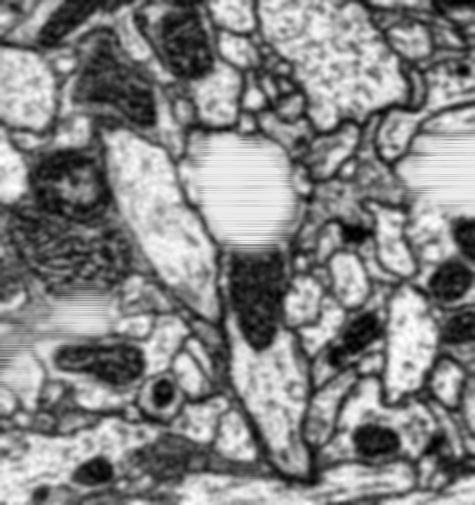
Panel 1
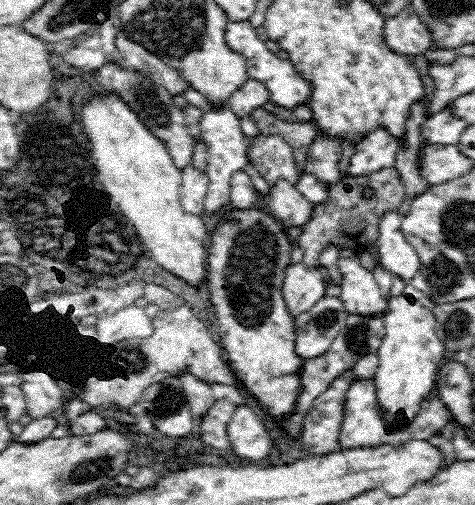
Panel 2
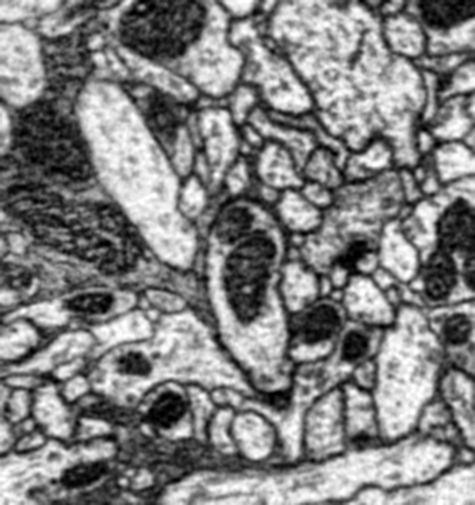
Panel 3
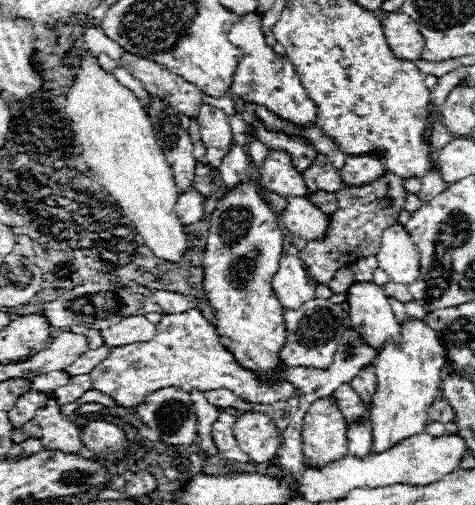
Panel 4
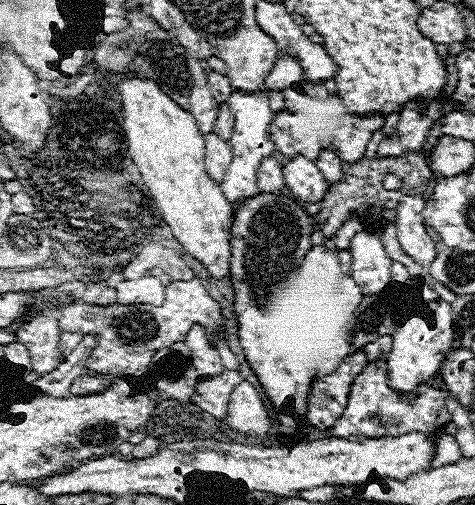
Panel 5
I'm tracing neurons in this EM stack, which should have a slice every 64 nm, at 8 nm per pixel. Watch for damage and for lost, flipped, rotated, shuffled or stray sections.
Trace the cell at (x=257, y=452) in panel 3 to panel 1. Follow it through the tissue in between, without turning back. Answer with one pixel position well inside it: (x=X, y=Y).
(x=234, y=440)

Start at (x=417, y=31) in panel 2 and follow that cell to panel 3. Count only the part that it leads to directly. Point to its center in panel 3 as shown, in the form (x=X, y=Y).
(x=405, y=37)

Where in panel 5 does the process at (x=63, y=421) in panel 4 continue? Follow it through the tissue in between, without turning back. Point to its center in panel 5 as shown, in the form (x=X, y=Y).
(x=41, y=335)

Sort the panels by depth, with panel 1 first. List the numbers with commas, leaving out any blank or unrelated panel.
1, 5, 2, 3, 4

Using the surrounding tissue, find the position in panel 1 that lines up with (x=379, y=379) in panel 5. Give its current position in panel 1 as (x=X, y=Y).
(x=369, y=400)

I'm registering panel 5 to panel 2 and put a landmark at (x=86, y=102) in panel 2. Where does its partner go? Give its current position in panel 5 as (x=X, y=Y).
(x=116, y=69)

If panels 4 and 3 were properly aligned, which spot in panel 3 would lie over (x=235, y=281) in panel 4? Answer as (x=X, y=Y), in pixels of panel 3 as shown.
(x=235, y=281)

